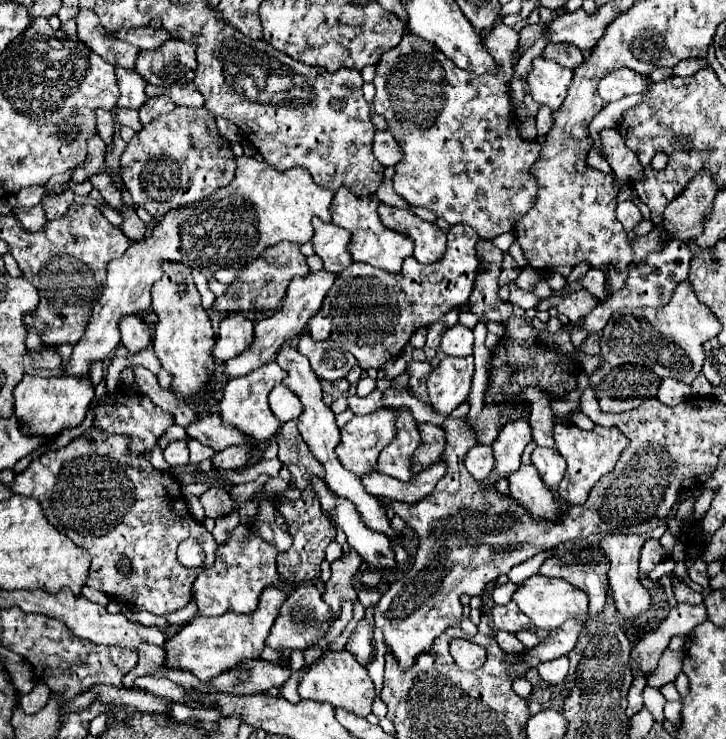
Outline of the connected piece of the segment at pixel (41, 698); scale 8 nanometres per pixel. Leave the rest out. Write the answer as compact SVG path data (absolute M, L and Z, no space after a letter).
M39 682L39 684L35 684L35 688L29 694L21 696L19 706L23 708L23 712L35 714L37 710L41 710L45 706L45 702L47 702L47 694L45 692L49 692L49 688Z

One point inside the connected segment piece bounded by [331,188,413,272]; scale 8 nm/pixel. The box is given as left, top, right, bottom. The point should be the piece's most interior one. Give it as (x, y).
(371, 242)

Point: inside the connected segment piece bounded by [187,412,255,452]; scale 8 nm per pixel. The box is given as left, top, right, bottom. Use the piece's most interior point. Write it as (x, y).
(210, 430)

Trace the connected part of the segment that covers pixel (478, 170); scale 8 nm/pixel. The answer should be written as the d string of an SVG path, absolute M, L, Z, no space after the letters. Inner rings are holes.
M499 22L497 26L491 28L491 32L483 38L483 46L487 48L487 52L491 52L495 64L499 64L499 72L497 74L473 74L473 72L467 72L463 68L455 68L455 64L451 64L451 60L447 60L447 56L443 56L439 50L433 48L433 44L425 42L423 38L415 36L415 34L405 34L401 44L395 46L393 50L387 50L383 52L381 60L377 62L377 74L375 74L375 102L373 102L373 110L377 114L381 114L387 124L389 124L389 132L395 136L395 140L399 142L399 148L401 148L401 162L395 164L395 176L393 176L393 190L409 202L409 206L425 206L425 208L431 208L437 212L439 218L443 218L445 222L449 224L469 224L477 234L479 238L485 238L485 240L493 240L495 236L503 234L503 232L511 232L515 228L515 222L527 214L527 210L533 208L535 204L535 194L537 194L537 180L535 176L531 174L531 168L535 166L535 162L539 160L539 154L543 150L543 144L537 142L537 140L523 140L521 138L521 132L519 132L519 122L515 120L513 116L513 104L511 104L511 96L509 96L509 80L513 76L513 52L519 48L519 32L515 32L511 26Z

